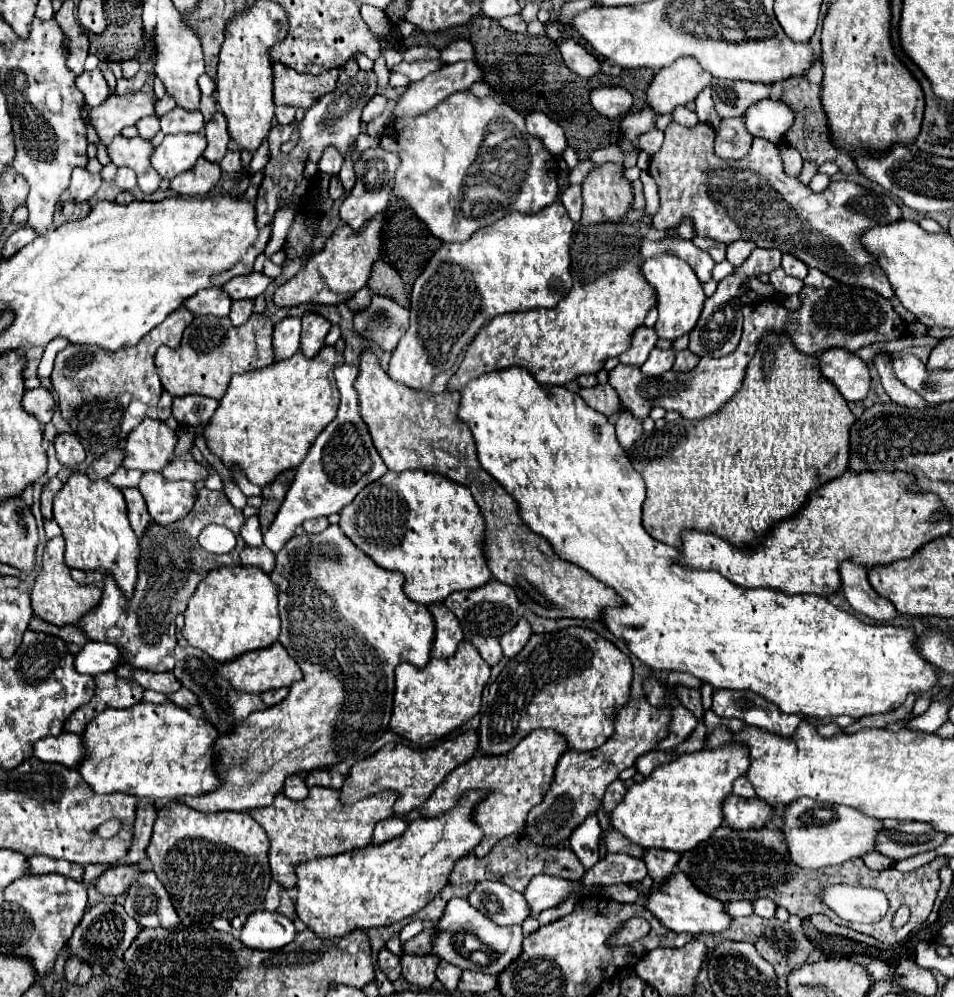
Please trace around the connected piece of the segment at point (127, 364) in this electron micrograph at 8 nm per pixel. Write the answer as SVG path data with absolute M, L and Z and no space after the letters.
M185 307L179 313L171 313L163 325L157 325L139 345L119 349L119 353L103 351L91 345L67 345L55 359L51 373L53 391L59 397L61 417L69 423L71 431L97 445L123 449L127 435L145 419L157 415L157 403L163 393L159 377L155 373L153 355L157 347L179 347L185 327L191 323L193 313Z

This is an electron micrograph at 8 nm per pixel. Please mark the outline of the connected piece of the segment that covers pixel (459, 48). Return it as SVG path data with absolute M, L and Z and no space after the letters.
M455 39L447 47L443 47L441 55L439 55L439 61L443 65L451 65L451 63L457 63L457 61L467 61L467 59L473 59L473 45L467 39Z

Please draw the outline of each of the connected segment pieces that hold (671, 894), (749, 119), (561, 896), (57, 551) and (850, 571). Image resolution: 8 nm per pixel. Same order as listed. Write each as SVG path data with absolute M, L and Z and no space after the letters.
M681 871L671 875L671 881L667 885L655 885L647 897L645 897L645 907L651 911L667 929L675 933L717 933L729 927L729 915L725 913L725 905L713 897L707 897L701 893Z
M763 99L747 109L745 125L753 137L763 137L773 143L781 143L787 129L791 129L793 125L793 113L791 107L781 99Z
M537 875L531 879L527 889L523 891L523 897L527 905L531 905L531 915L537 915L543 909L555 907L561 901L565 901L571 891L575 891L577 895L583 895L581 881L567 881L551 875Z
M55 537L47 543L45 553L43 553L43 569L35 579L33 591L31 591L31 607L33 613L57 627L65 627L65 625L77 625L89 611L93 611L99 605L101 599L101 589L95 585L79 585L71 579L69 575L69 567L65 565L63 559L65 553L65 541L63 537Z
M849 561L841 563L839 567L841 573L841 587L843 587L843 595L847 597L849 605L863 613L865 617L877 621L877 623L889 623L897 617L895 607L891 605L889 599L881 597L867 579L867 569L853 565Z

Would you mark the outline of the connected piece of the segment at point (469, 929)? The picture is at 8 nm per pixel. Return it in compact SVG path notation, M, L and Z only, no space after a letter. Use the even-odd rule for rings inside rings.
M453 897L453 899L449 899L449 903L447 903L443 915L441 915L441 919L435 923L435 941L431 943L431 955L437 955L439 959L445 959L445 961L457 965L459 969L475 969L475 971L485 971L485 973L497 975L511 961L515 961L521 955L521 941L523 941L523 933L521 933L521 927L519 925L511 925L511 927L495 925L487 915L483 915L475 907L471 907L467 903L467 899ZM465 933L475 935L491 953L499 955L499 961L491 961L487 967L481 967L481 965L469 961L467 957L463 957L459 953L459 943L461 943L461 939L463 939Z

